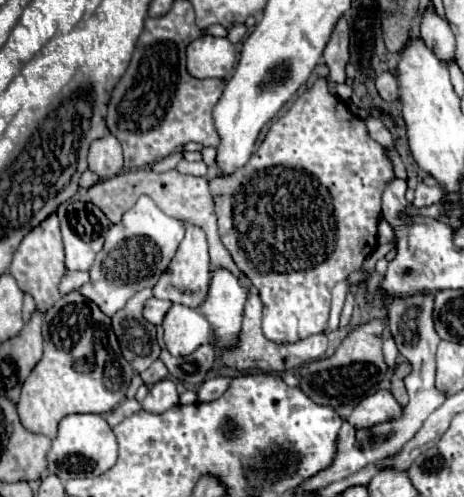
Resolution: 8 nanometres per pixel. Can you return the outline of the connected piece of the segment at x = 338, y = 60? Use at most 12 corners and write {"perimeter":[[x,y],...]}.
{"perimeter":[[339,19],[323,51],[329,79],[345,83],[349,25]]}

